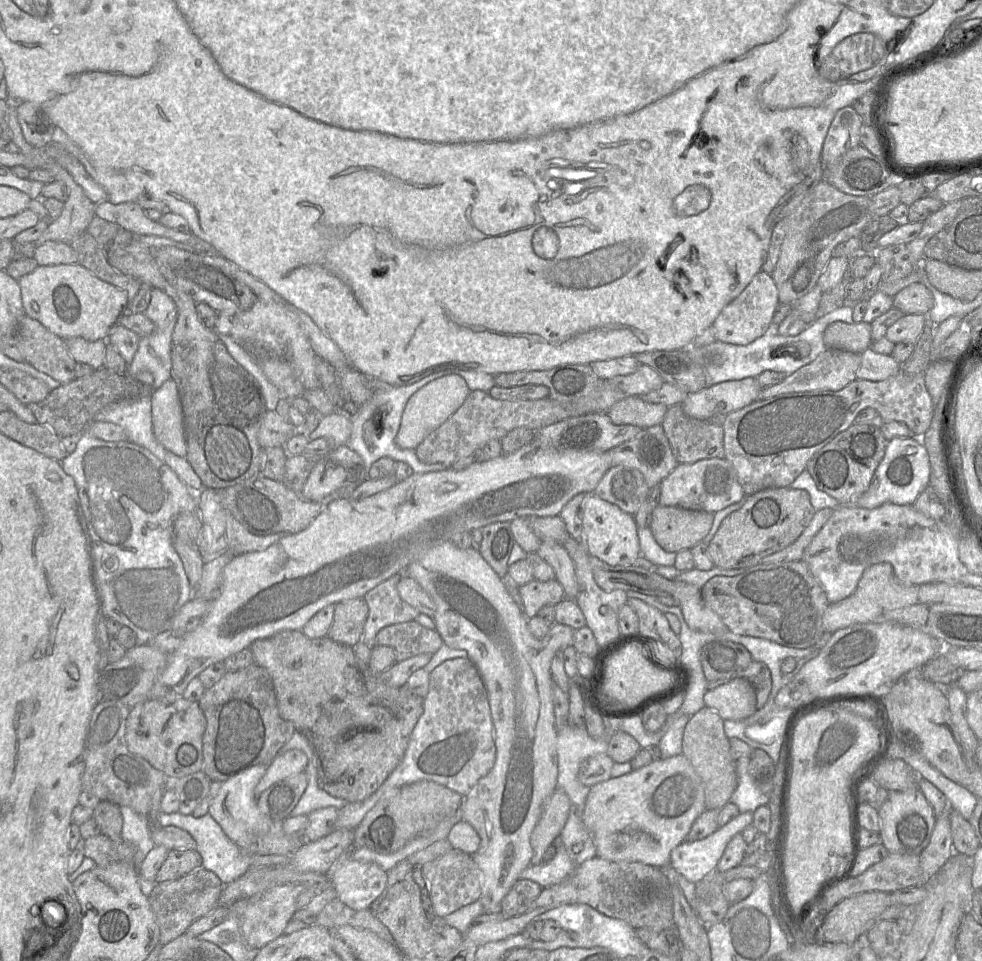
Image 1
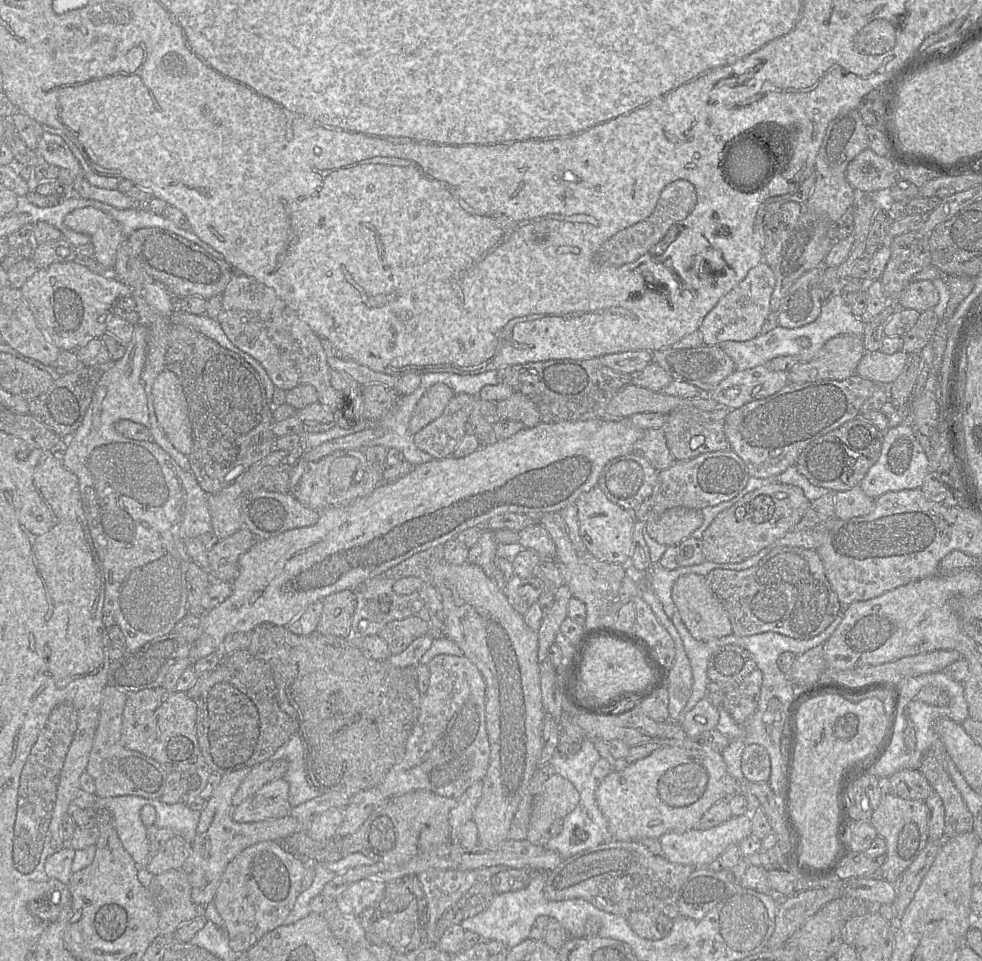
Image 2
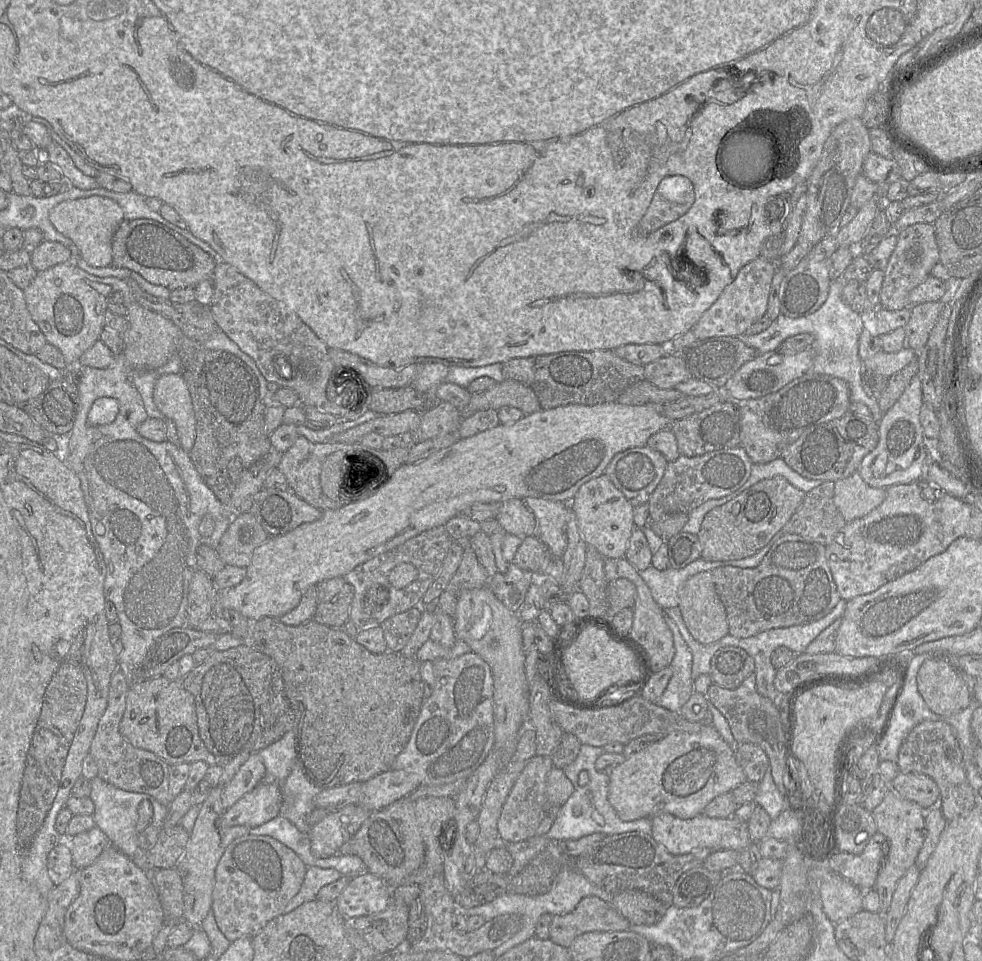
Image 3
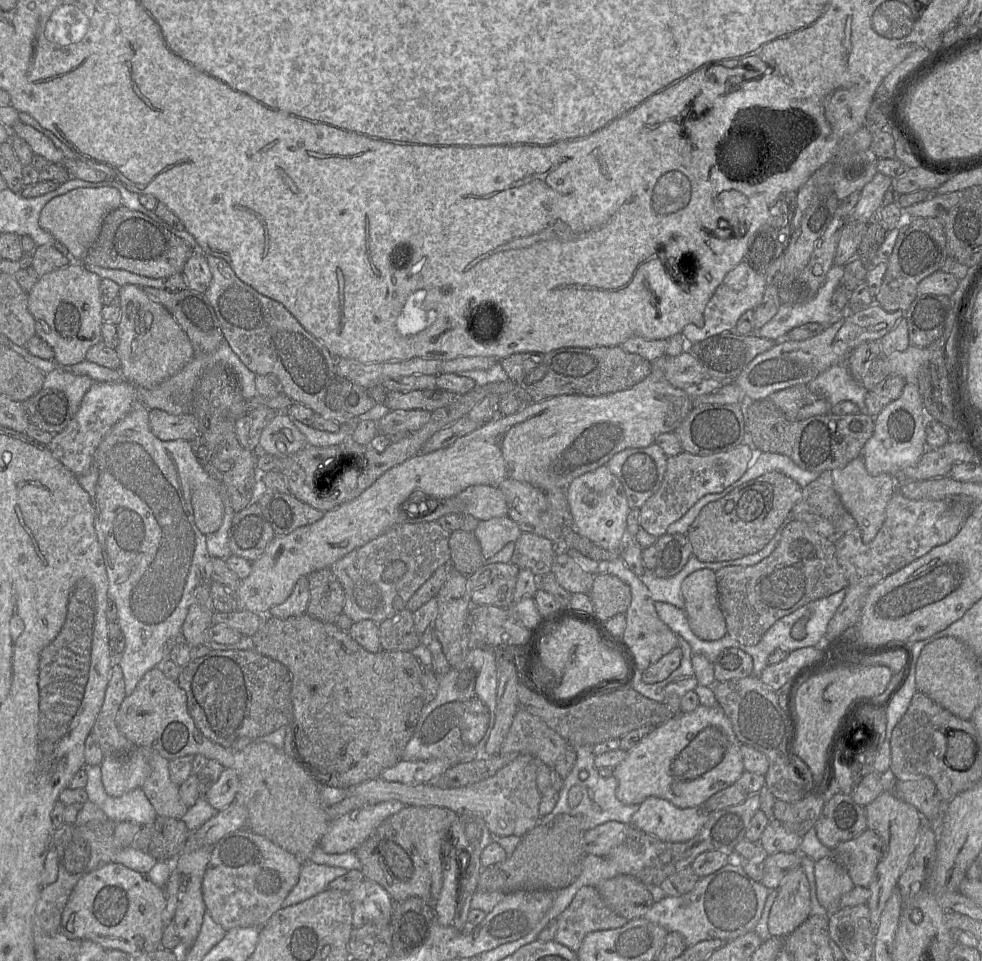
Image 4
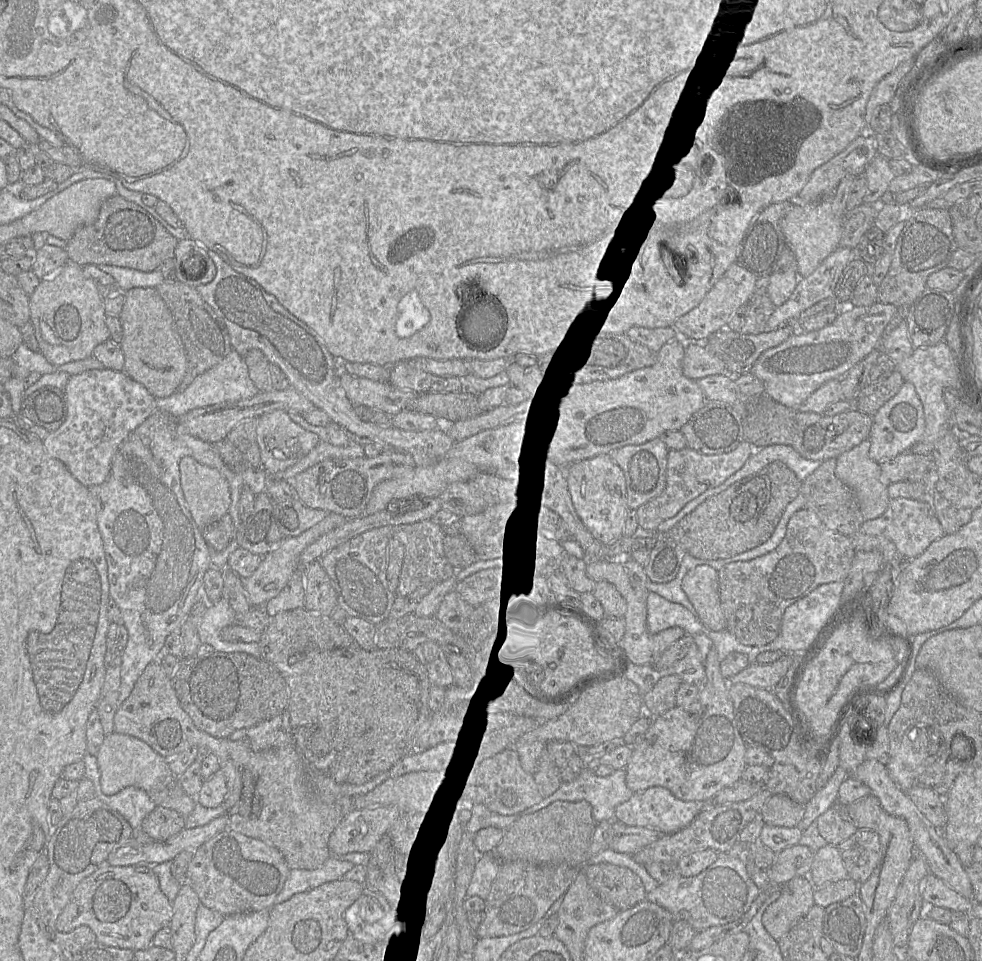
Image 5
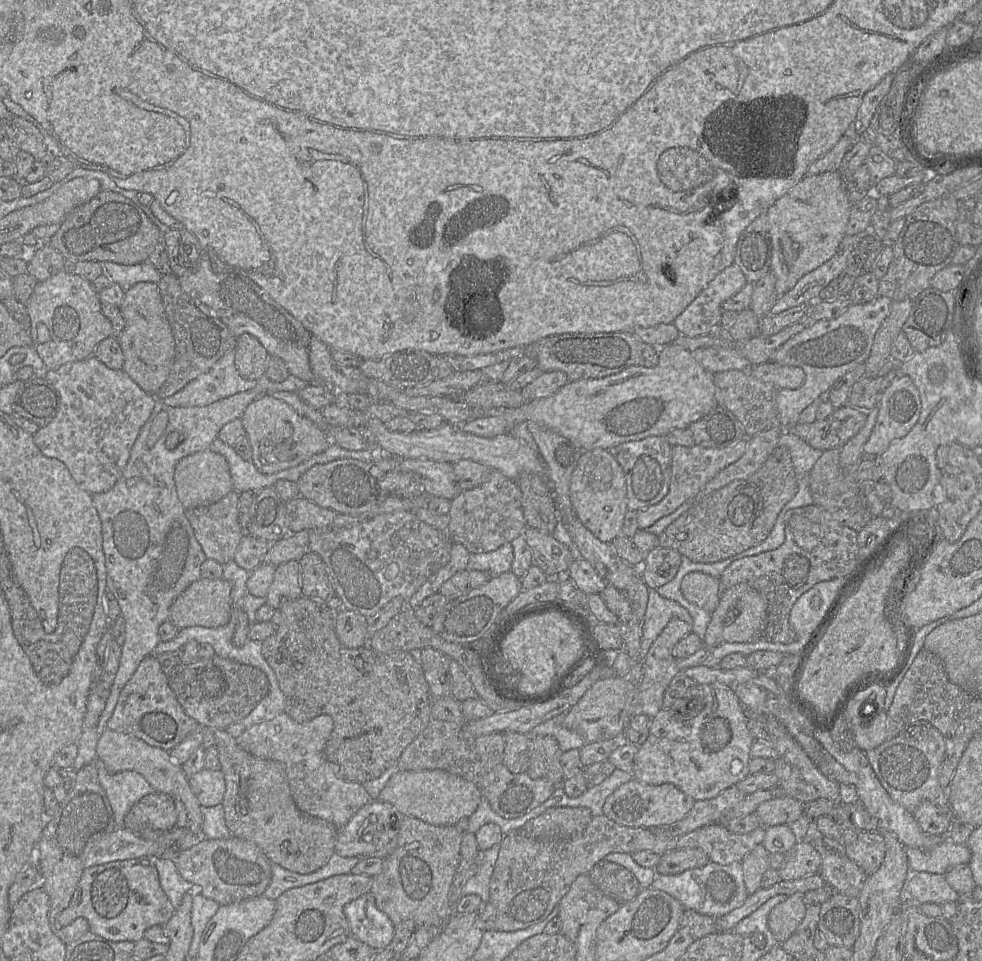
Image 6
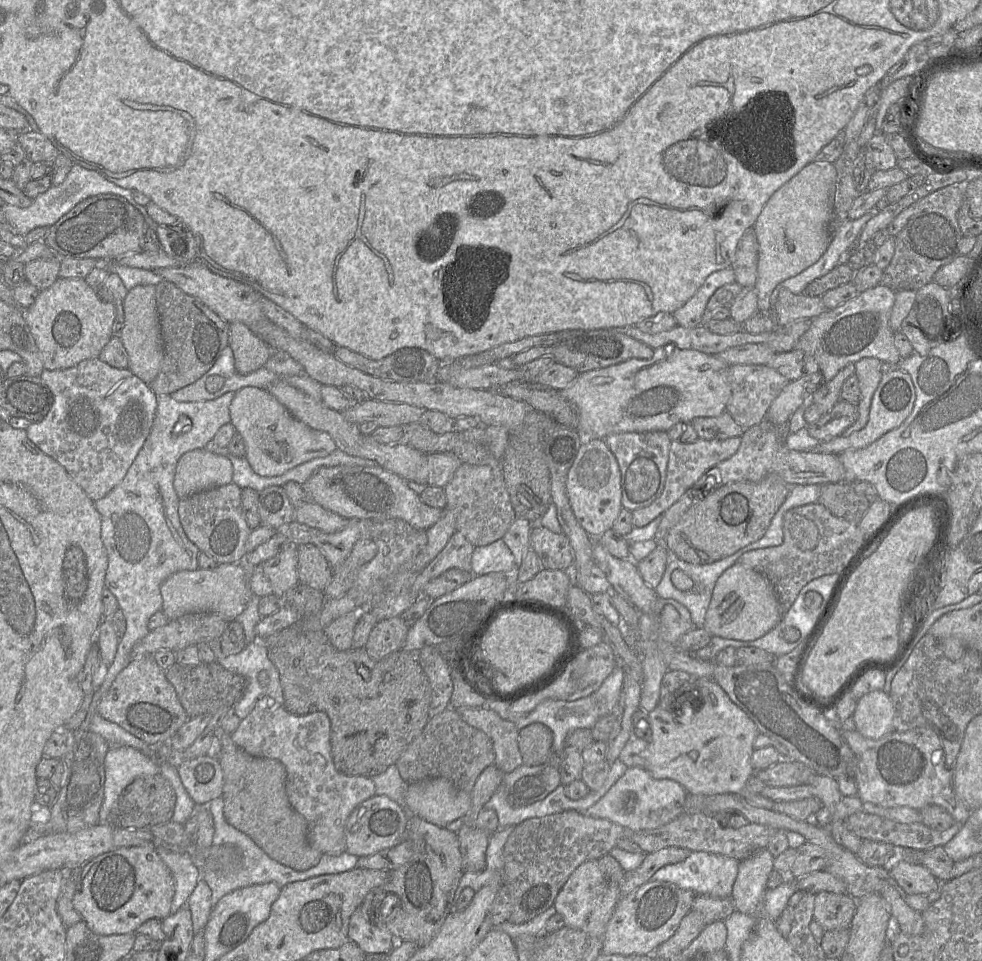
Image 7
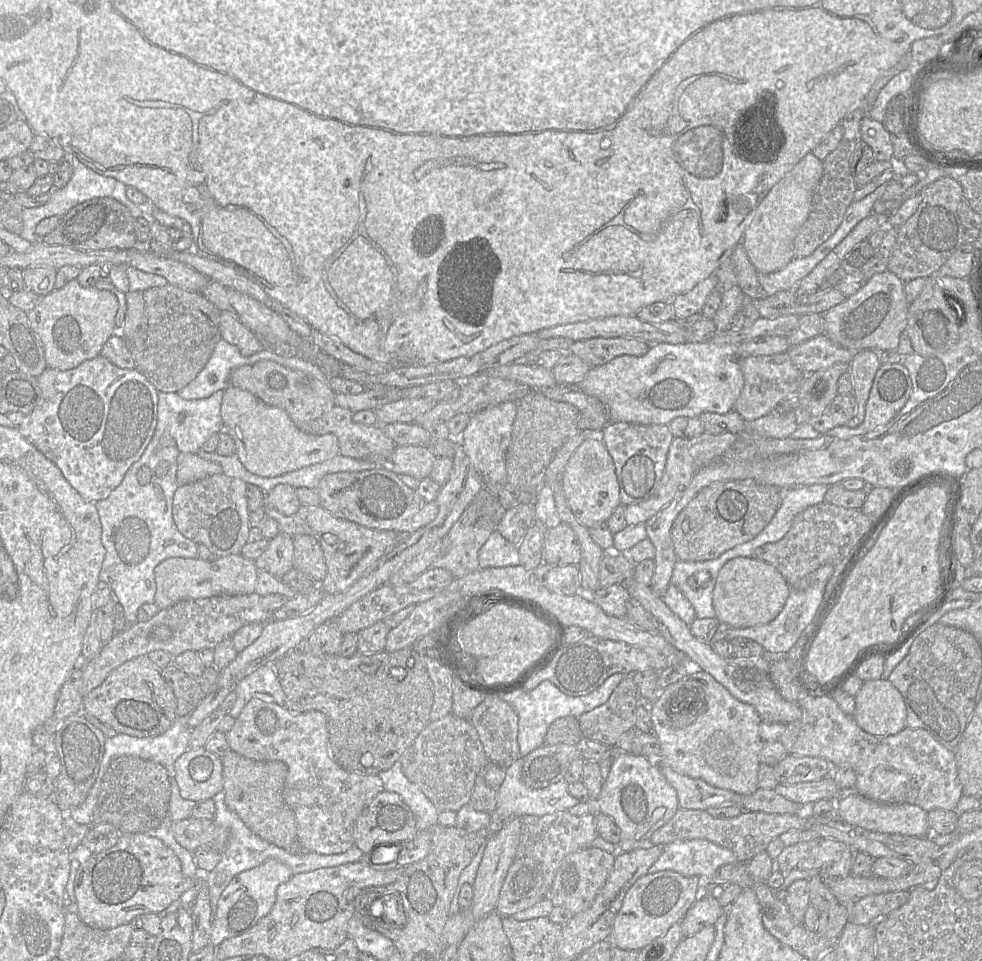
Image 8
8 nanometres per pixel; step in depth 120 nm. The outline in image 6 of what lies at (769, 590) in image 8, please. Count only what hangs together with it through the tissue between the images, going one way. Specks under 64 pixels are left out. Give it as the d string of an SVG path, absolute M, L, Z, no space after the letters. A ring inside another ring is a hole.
M737 584L723 590L717 608L704 635L704 646L714 648L724 643L748 643L760 638L767 624L767 603L747 584Z

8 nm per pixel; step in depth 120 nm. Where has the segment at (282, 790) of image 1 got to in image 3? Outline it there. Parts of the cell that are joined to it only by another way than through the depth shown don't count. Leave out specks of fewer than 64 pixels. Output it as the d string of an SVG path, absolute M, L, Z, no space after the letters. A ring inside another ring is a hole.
M263 781L224 812L221 824L253 828L279 816L281 804L281 784Z

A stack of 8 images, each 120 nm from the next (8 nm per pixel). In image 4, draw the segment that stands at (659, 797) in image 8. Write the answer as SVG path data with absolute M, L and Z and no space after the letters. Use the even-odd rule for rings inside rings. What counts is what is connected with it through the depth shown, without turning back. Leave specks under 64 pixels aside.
M651 796L639 805L630 825L664 842L682 843L697 835L709 813L705 805L679 808L665 799Z

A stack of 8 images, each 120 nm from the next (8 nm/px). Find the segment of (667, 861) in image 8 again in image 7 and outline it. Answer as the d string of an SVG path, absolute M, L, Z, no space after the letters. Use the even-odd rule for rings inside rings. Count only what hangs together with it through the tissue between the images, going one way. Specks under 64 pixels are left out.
M694 851L682 862L669 864L657 870L651 880L668 882L680 889L693 891L696 895L729 898L732 894L740 861L717 854Z

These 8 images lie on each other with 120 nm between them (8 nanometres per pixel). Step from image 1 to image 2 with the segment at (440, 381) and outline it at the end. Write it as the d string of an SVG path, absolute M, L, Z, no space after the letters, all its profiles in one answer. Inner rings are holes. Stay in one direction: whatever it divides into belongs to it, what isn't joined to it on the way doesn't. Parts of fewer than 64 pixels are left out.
M445 384L430 387L418 401L410 419L409 429L413 435L437 419L455 396L454 391Z

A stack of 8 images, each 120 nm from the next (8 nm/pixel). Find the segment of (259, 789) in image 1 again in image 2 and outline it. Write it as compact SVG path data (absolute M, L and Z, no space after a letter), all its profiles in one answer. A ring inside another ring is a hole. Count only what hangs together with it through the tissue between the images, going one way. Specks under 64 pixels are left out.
M285 759L267 760L250 769L232 798L232 806L240 805L247 798L255 794L265 784L282 779L288 769Z

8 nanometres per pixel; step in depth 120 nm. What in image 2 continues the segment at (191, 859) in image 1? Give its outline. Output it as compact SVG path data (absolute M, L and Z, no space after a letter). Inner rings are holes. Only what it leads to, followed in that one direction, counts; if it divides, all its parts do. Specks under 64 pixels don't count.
M174 835L165 845L149 858L146 865L148 872L155 876L169 870L181 869L191 844L180 835Z

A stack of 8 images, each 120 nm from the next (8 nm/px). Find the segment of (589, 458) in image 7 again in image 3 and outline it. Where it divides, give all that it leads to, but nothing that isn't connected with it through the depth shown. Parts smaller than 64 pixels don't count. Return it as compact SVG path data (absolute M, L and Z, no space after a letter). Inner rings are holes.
M605 474L584 483L570 500L569 507L574 512L578 529L591 550L605 559L618 560L625 557L629 539L635 528L634 507Z

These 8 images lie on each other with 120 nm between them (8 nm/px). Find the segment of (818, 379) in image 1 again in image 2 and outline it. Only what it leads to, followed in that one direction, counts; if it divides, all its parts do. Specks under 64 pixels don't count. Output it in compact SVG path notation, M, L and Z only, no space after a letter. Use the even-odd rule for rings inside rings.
M834 337L823 345L812 360L800 362L788 371L789 383L845 380L855 374L865 352L862 337Z

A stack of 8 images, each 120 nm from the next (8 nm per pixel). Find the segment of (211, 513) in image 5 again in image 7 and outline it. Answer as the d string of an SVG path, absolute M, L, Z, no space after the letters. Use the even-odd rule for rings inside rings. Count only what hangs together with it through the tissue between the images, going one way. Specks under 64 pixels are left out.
M195 449L184 453L178 460L174 489L182 499L197 492L232 482L231 461L206 449Z

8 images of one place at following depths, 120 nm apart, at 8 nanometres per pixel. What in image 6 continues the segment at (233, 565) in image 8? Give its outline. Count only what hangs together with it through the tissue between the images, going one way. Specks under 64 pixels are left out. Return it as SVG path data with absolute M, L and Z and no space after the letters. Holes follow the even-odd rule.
M200 578L171 604L169 620L178 629L190 626L217 628L231 616L231 584L222 578Z

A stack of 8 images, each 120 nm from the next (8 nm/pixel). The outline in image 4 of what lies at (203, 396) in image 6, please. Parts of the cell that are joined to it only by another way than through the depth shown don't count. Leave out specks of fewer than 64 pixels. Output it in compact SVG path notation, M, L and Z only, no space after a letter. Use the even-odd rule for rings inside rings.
M224 340L220 346L211 353L194 354L193 358L176 374L153 388L137 387L138 399L150 410L160 409L173 415L178 415L191 411L191 403L194 389L203 374L204 370L215 364L226 364L230 366L238 375L243 397L249 401L257 396L255 385L256 374L252 372L240 360L232 350L229 343Z

